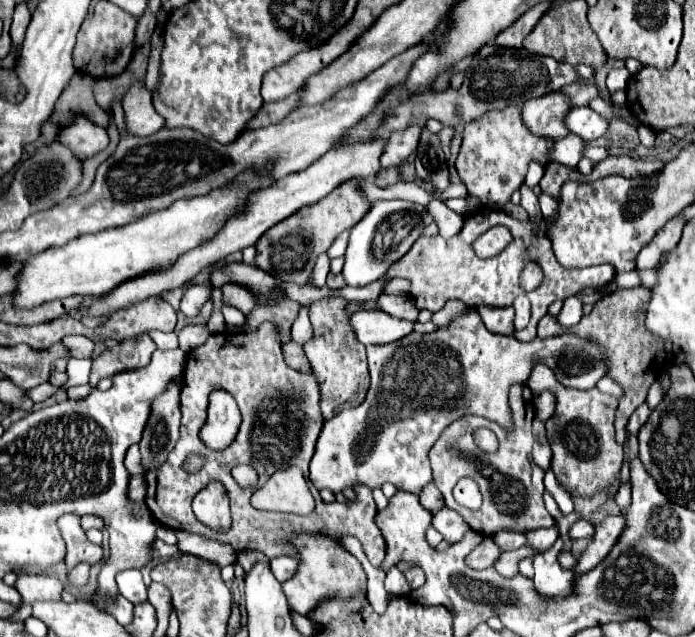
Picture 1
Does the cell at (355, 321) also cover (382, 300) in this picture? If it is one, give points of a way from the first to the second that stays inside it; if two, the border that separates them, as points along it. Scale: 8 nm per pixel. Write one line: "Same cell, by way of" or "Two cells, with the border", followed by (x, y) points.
Two cells, with the border (378, 307), (382, 309), (382, 311), (385, 311), (386, 313), (393, 315), (393, 317), (399, 317), (400, 319), (407, 319), (408, 321), (415, 322)

